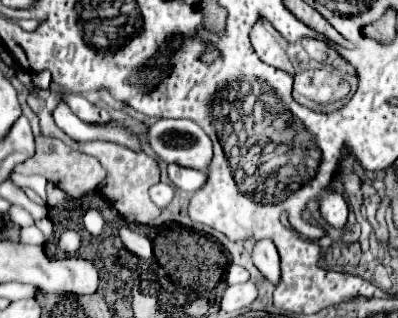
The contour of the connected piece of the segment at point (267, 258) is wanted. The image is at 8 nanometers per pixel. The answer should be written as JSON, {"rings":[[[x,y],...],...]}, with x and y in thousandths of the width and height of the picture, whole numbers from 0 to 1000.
{"rings":[[[653,755],[648,767],[638,767],[633,818],[638,818],[638,836],[663,862],[663,874],[673,874],[683,893],[698,893],[698,881],[704,881],[704,805],[698,805],[683,755]]]}

